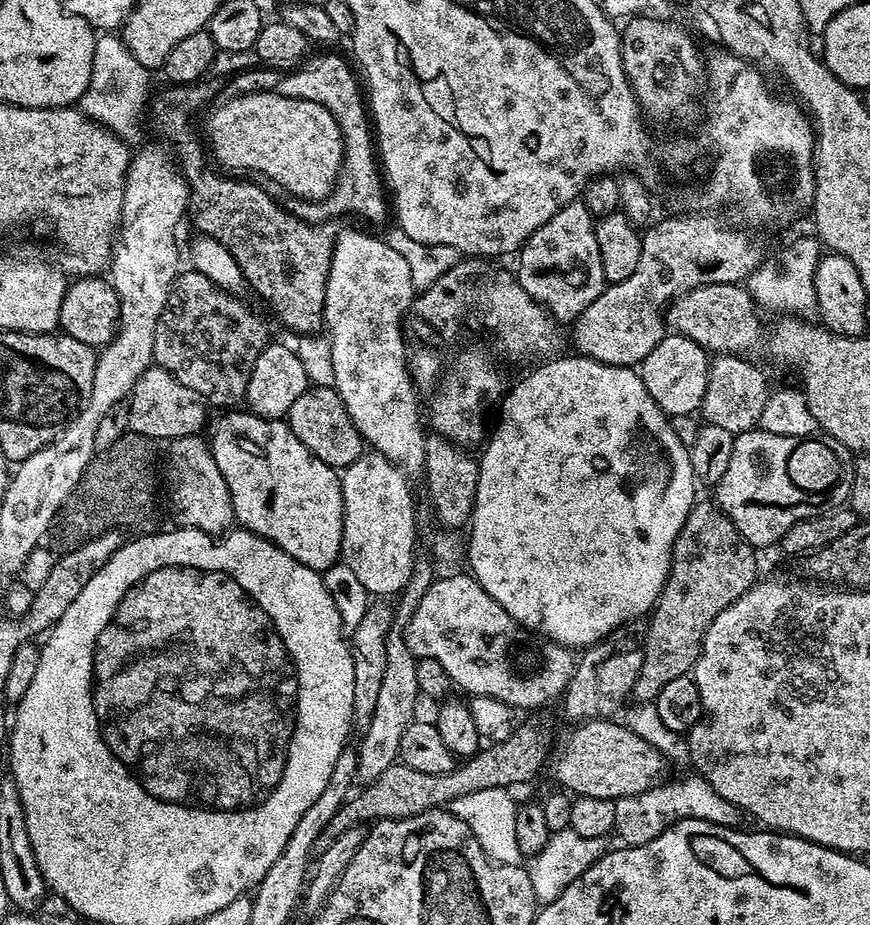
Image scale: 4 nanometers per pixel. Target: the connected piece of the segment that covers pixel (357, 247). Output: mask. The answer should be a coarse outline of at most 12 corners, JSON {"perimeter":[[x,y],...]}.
{"perimeter":[[337,233],[333,387],[410,476],[428,436],[402,336],[415,299],[385,239]]}

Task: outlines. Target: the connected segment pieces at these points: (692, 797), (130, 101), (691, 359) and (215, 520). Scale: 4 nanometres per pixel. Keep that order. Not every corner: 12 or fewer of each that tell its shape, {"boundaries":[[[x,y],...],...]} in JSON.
{"boundaries":[[[703,778],[621,796],[614,832],[645,844],[680,820],[732,826],[737,808]],[[97,35],[88,119],[121,138],[150,100],[149,69],[119,35]],[[668,334],[640,361],[665,416],[700,412],[709,353]],[[200,434],[167,448],[175,523],[213,534],[234,524],[226,478]]]}

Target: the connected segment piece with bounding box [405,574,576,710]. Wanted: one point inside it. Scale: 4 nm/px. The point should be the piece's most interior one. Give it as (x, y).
(484, 650)

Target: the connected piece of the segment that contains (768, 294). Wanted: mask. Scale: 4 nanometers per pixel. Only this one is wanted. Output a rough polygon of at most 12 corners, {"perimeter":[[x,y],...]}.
{"perimeter":[[792,240],[746,281],[761,309],[808,314],[822,245]]}

